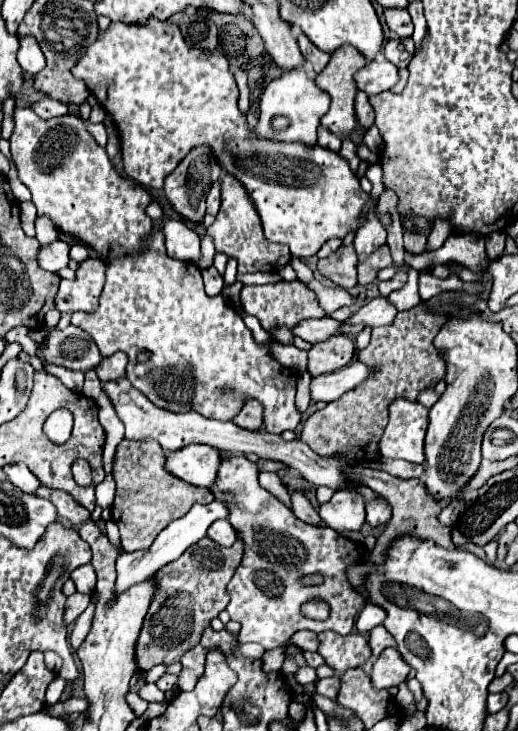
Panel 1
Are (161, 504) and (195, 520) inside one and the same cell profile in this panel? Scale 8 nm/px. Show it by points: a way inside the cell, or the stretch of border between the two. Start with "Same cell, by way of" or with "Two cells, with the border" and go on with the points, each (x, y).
Two cells, with the border (121, 550), (139, 551), (149, 548), (157, 539), (157, 536), (173, 520), (183, 518), (185, 514), (191, 511), (194, 505), (210, 504), (214, 499)

